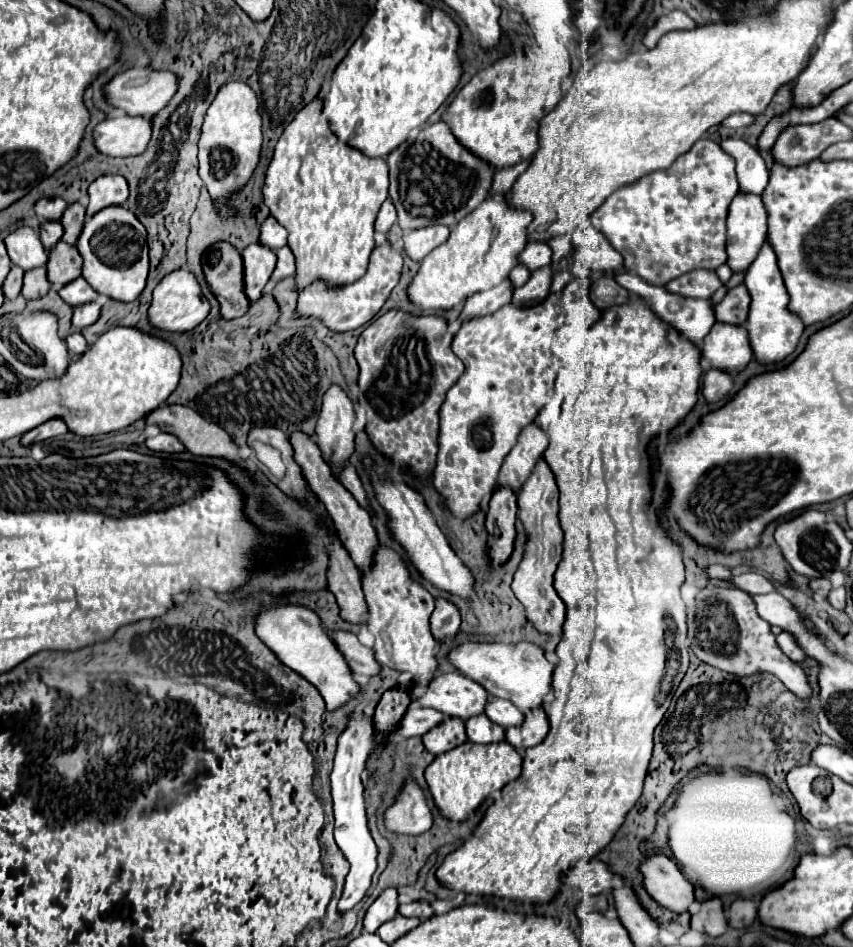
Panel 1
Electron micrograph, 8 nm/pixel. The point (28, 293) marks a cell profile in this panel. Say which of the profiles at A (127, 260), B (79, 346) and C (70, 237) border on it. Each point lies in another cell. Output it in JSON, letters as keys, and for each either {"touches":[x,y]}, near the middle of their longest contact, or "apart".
{"A":"apart","B":"apart","C":"apart"}

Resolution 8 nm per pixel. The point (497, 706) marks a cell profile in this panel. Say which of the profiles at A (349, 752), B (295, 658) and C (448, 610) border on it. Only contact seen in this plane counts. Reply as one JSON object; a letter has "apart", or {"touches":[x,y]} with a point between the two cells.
{"A":"apart","B":"apart","C":"apart"}

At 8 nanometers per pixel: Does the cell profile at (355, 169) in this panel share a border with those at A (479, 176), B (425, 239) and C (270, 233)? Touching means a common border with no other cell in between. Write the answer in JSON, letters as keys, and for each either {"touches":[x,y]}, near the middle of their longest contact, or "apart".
{"A":{"touches":[388,175]},"B":"apart","C":{"touches":[281,225]}}

